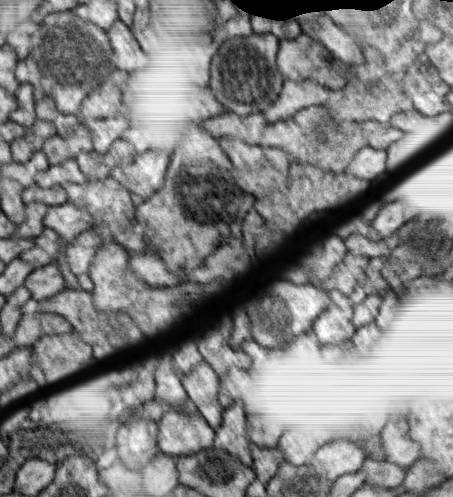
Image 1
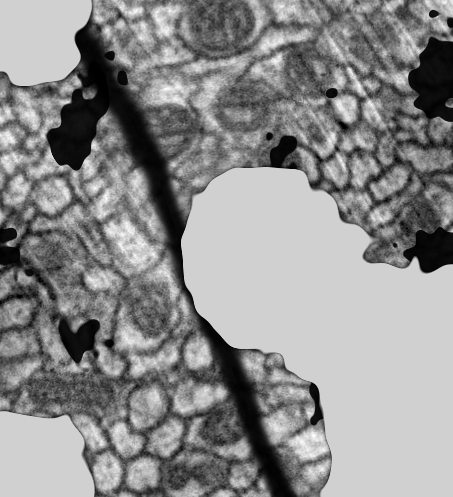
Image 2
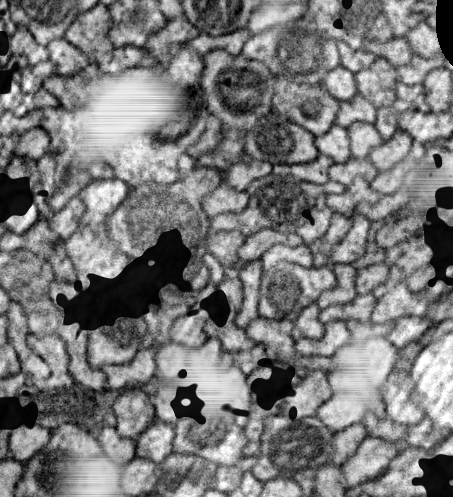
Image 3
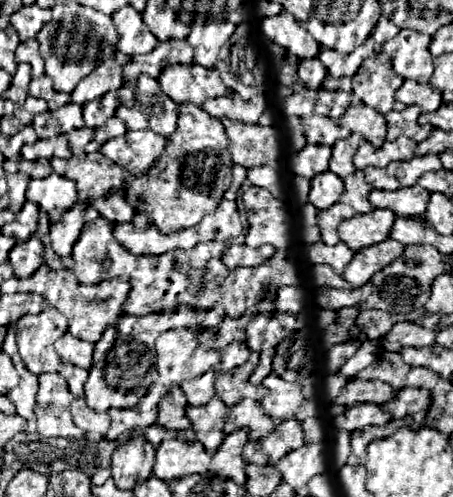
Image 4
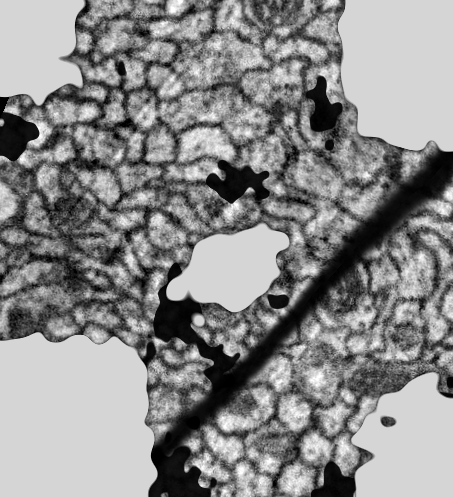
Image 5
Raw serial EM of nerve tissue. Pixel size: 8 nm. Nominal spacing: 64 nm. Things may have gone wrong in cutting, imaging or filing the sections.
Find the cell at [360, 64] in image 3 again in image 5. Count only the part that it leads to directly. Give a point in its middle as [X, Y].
[161, 52]

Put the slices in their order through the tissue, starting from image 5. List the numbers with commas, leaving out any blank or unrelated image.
5, 4, 1, 2, 3

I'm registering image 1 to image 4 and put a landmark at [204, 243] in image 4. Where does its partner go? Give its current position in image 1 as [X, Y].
[215, 279]

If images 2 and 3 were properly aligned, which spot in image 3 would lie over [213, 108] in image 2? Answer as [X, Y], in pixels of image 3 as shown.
[215, 86]

